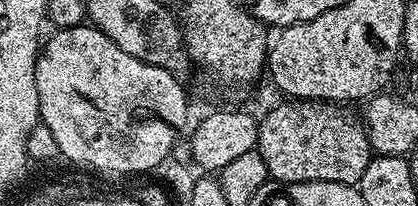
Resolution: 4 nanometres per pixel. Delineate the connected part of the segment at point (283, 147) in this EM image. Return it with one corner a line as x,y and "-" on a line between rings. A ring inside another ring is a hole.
281,102
267,109
259,117
258,138
255,151
262,154
269,177
279,180
281,185
291,186
298,182
338,182
339,184
359,185
366,166
373,158
373,150
368,141
368,132
359,119
339,112
339,107
324,102

